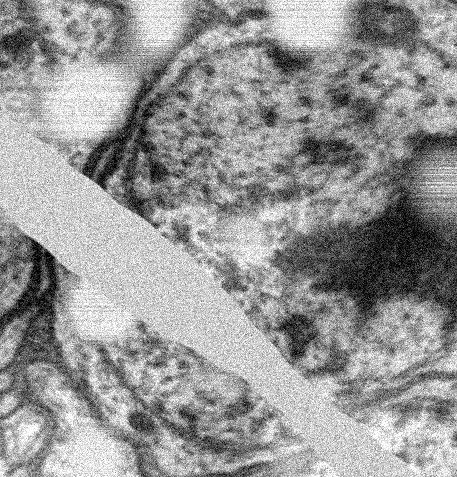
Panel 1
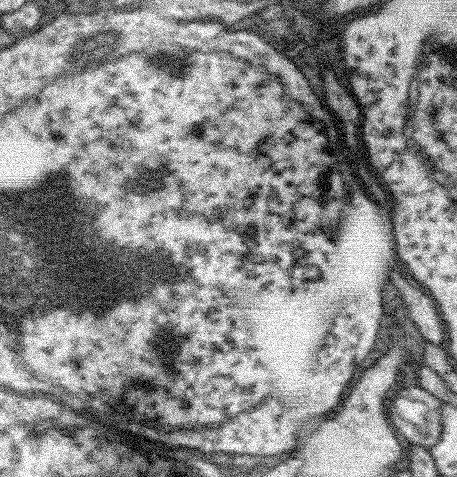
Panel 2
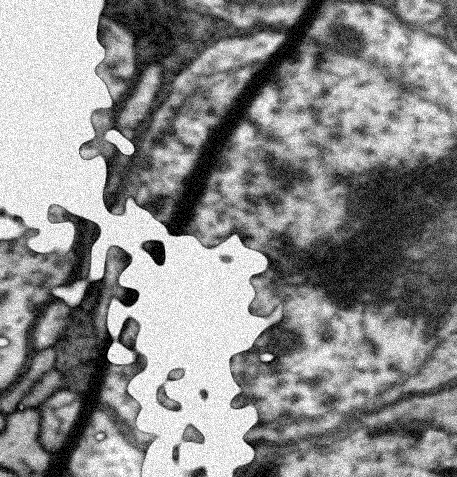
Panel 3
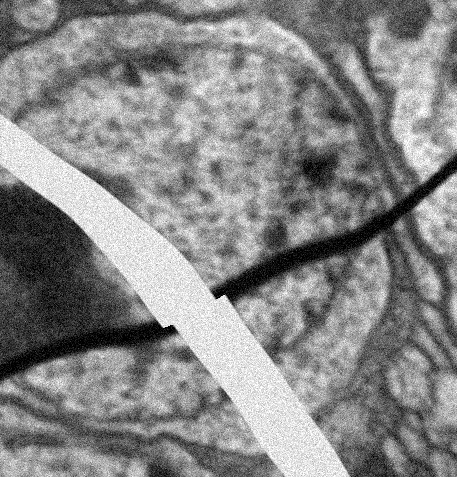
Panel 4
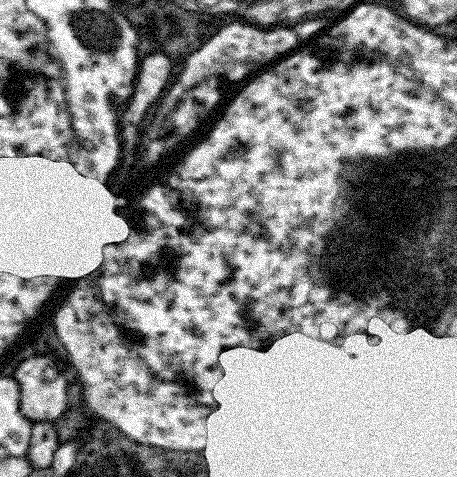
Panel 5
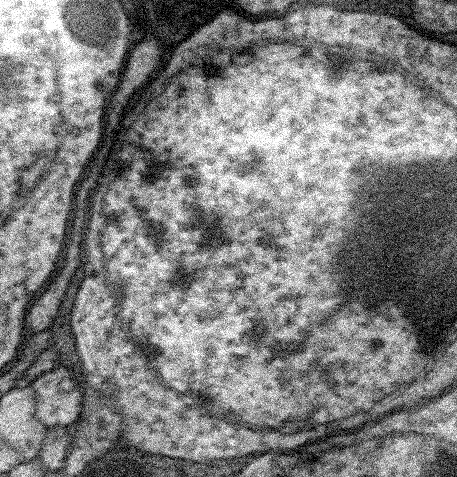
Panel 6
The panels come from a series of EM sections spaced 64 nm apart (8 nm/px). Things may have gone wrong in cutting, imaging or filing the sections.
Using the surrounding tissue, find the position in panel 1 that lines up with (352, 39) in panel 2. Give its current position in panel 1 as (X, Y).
(116, 24)

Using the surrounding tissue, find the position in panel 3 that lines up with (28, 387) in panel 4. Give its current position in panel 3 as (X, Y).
(397, 383)

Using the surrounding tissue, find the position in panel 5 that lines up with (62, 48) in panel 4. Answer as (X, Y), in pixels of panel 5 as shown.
(402, 39)

